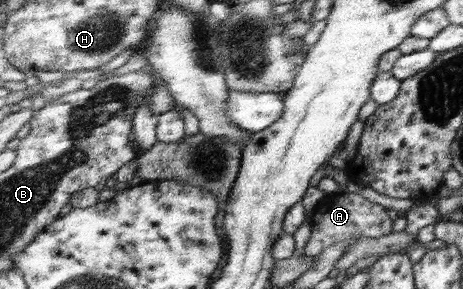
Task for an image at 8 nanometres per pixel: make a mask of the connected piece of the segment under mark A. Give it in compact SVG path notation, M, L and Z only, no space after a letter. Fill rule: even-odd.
M332 193L324 196L312 214L312 232L306 243L305 255L320 256L327 248L351 238L378 238L392 233L388 210L358 193Z

